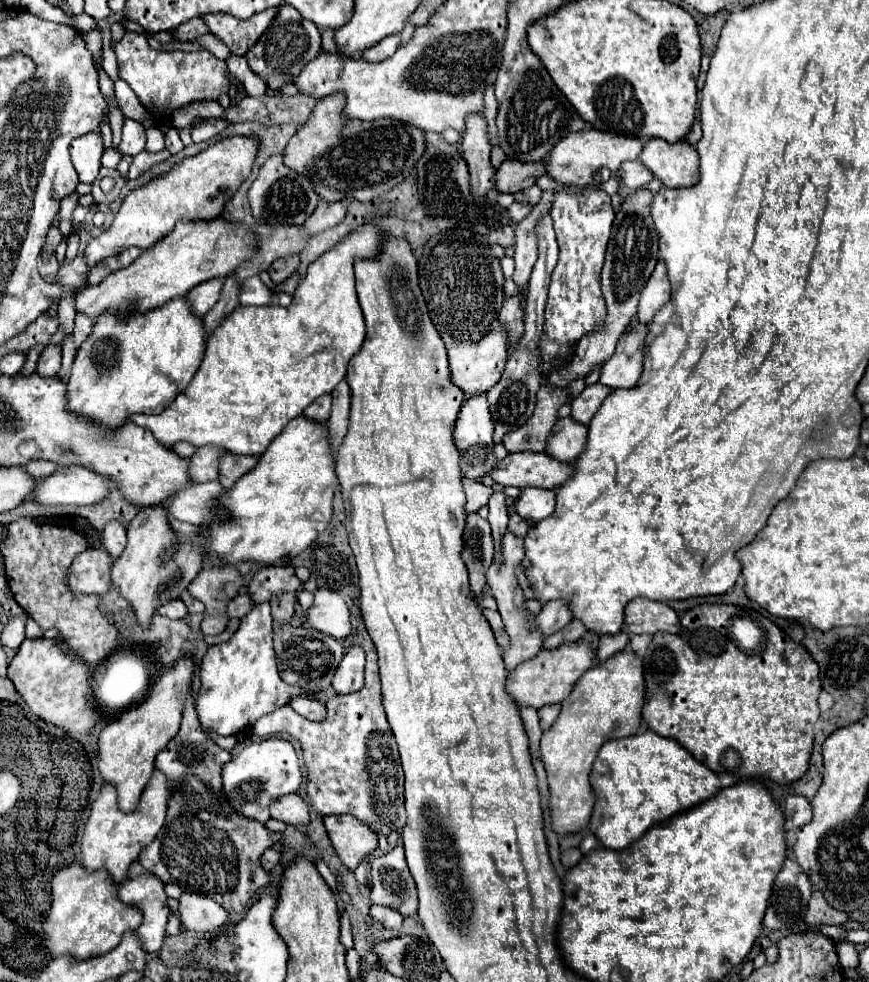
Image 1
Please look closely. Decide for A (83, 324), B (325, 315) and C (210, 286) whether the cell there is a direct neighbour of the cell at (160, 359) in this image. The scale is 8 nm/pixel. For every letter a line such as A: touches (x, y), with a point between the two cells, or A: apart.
A: touches (89, 334)
B: touches (179, 392)
C: touches (193, 307)

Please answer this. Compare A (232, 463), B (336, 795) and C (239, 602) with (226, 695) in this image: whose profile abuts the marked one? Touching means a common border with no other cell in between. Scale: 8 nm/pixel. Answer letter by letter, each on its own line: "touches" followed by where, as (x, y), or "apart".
A: apart
B: touches (268, 714)
C: touches (247, 612)

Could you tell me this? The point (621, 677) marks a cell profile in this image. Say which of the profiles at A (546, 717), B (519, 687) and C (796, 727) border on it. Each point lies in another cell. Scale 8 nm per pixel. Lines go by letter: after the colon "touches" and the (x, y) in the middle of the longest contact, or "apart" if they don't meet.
A: touches (555, 718)
B: touches (577, 680)
C: touches (644, 688)

